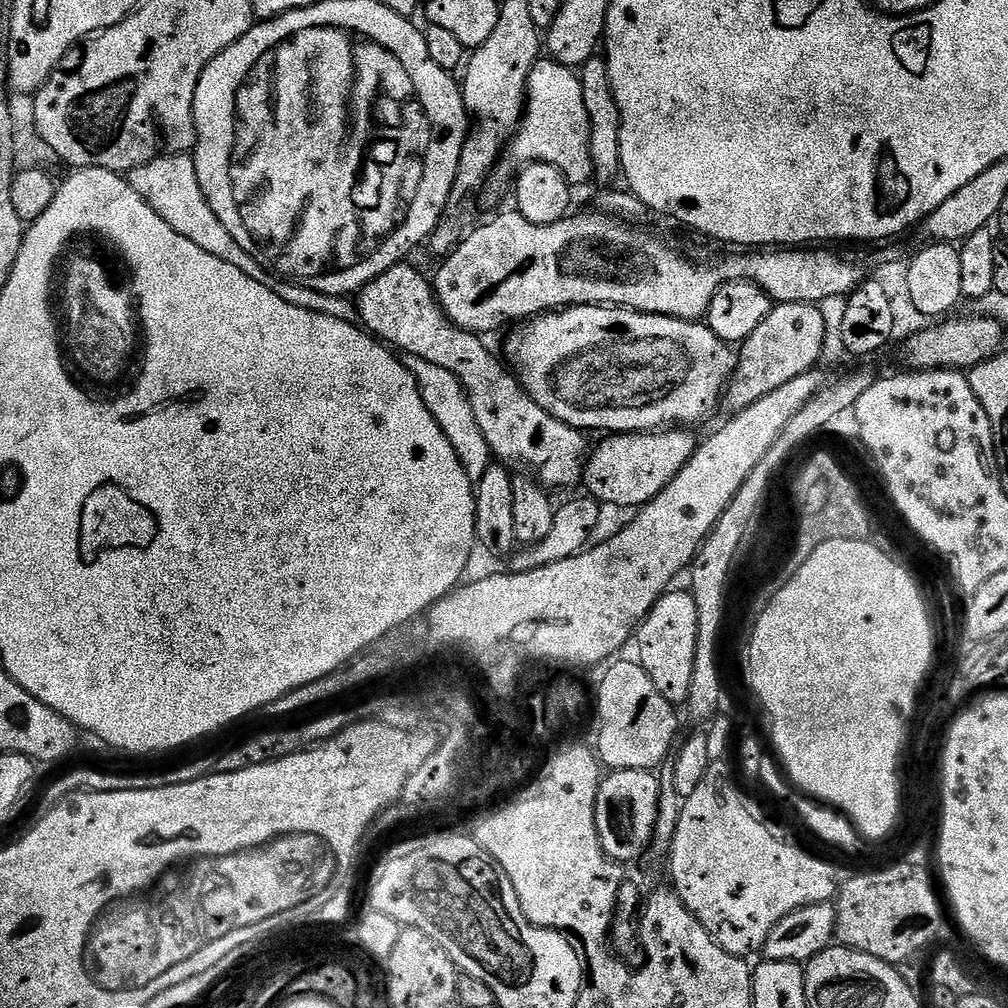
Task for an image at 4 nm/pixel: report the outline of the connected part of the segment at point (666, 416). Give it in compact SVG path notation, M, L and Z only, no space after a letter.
M578 304L570 308L562 308L543 313L527 322L521 323L517 332L508 336L508 345L505 346L503 355L508 355L507 363L514 369L514 375L525 390L554 418L566 422L572 428L589 430L597 428L600 434L623 434L625 432L654 432L668 430L673 426L692 426L688 424L700 424L716 408L716 403L721 403L722 397L728 387L728 381L732 379L732 371L736 369L737 353L733 345L725 340L719 340L707 323L695 320L679 320L669 316L658 314L646 314L645 312L631 312L629 308L606 308L599 304Z

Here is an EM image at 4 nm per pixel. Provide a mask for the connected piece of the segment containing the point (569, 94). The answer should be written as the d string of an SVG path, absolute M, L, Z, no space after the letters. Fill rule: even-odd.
M541 58L530 70L528 94L524 101L524 117L510 141L510 152L517 165L549 164L568 180L569 185L584 184L593 179L590 158L590 118L586 114L586 102L582 102L580 77L573 69L551 58Z

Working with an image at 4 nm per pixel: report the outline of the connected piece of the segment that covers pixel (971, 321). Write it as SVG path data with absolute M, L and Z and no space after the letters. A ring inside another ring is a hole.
M968 316L965 320L944 318L933 328L916 332L904 344L904 360L909 369L930 372L933 368L970 370L1005 347L1004 328L992 316Z

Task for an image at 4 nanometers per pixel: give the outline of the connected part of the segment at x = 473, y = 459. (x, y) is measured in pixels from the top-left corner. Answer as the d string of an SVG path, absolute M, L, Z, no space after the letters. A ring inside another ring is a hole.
M404 356L403 362L410 370L410 374L414 374L414 382L418 386L418 394L422 394L422 402L426 402L426 410L434 414L442 434L446 434L450 446L454 446L454 454L458 454L466 474L473 482L480 480L482 474L486 474L488 465L493 463L494 457L488 448L482 429L478 427L478 421L474 418L474 410L468 401L467 392L460 385L460 380L454 378L450 370L442 370L442 366L426 362L426 358Z

